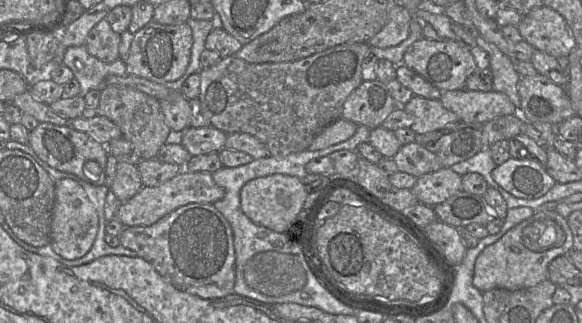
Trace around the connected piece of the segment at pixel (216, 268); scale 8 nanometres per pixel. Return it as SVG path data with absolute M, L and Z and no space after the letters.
M190 203L150 226L125 227L120 244L152 264L176 288L205 299L234 293L235 249L228 220L211 203Z

